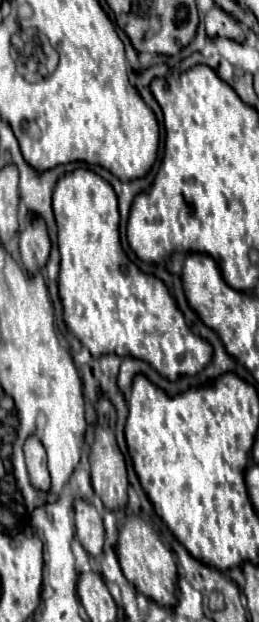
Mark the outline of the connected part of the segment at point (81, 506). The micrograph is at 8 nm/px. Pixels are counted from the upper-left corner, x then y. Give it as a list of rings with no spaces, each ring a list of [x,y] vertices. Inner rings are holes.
[[[84,499],[76,501],[76,537],[90,557],[102,555],[104,547],[104,525],[102,517]]]

